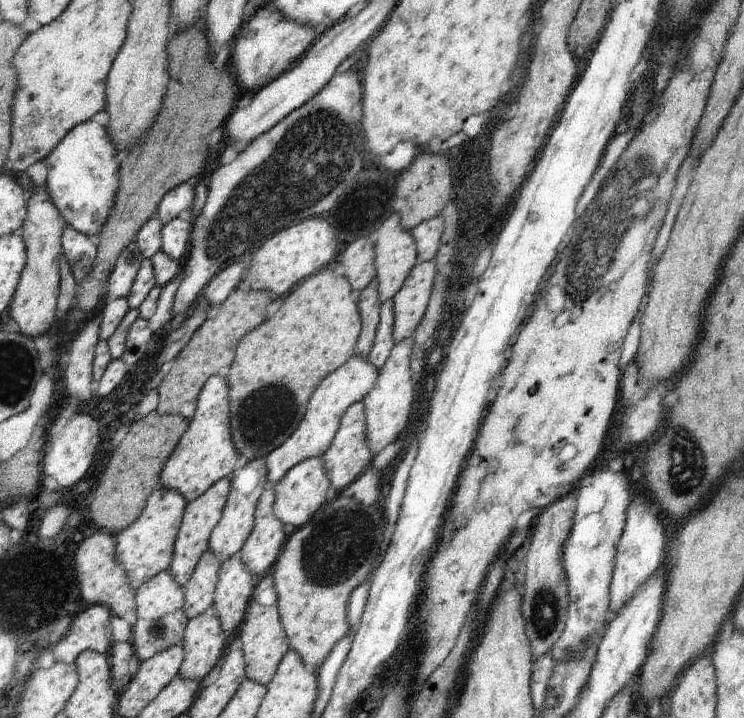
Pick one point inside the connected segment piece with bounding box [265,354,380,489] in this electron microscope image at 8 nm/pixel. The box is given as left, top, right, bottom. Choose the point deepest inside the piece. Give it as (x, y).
(350, 384)

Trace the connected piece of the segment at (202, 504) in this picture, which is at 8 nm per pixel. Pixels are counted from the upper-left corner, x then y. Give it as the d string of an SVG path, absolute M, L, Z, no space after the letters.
M225 477L216 482L203 496L193 502L188 502L184 514L184 522L181 525L179 534L176 538L174 548L174 559L170 570L174 574L176 581L183 587L187 584L196 571L201 557L210 550L210 539L212 532L223 518L226 504L230 492L232 491L232 478Z

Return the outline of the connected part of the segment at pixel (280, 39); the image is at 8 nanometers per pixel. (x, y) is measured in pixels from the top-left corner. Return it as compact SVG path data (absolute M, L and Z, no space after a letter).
M265 6L259 7L249 22L244 22L239 30L237 46L235 46L236 76L245 90L255 88L259 84L266 84L284 75L293 64L309 50L309 47L317 40L317 35L312 26L289 20L281 11L267 10Z

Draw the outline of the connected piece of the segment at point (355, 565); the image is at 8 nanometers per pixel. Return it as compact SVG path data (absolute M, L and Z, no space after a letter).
M334 494L331 502L325 503L324 506L317 511L317 514L313 516L313 518L304 527L297 529L289 537L288 542L285 543L284 550L281 551L271 574L274 579L274 583L277 585L280 617L291 642L291 649L302 656L304 663L309 666L309 668L312 668L315 671L319 669L327 660L327 657L331 654L331 651L335 646L337 646L337 644L339 644L339 642L349 634L351 627L349 626L349 622L347 622L347 612L349 612L349 610L347 610L347 606L349 606L351 592L353 592L357 586L361 586L361 584L367 580L367 574L373 570L375 560L377 560L377 556L379 556L379 548L383 548L384 545L383 536L385 536L383 516L381 516L381 512L379 512L377 508L373 508L373 506L366 507L365 505L359 504L354 498L343 497L341 494Z

